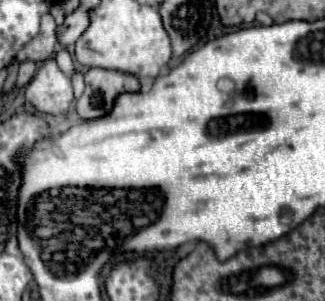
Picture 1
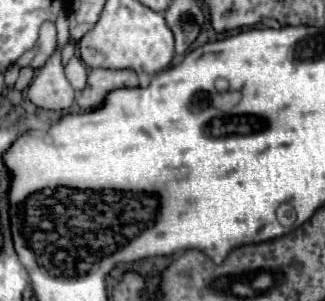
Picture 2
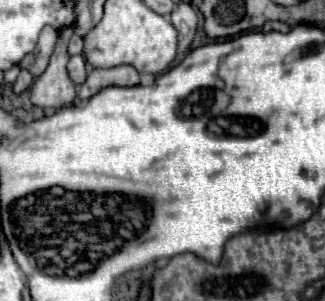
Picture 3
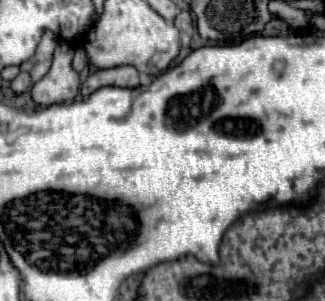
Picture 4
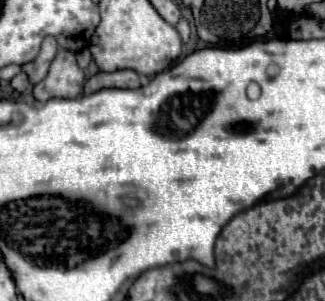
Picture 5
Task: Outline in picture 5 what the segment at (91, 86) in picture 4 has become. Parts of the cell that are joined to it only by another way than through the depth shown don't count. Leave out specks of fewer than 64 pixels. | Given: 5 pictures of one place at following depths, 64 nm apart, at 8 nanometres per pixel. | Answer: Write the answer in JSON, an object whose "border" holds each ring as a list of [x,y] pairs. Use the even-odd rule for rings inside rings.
{"border":[[[116,70],[116,72],[98,72],[84,84],[84,94],[92,94],[100,88],[138,88],[140,78],[136,70]]]}

